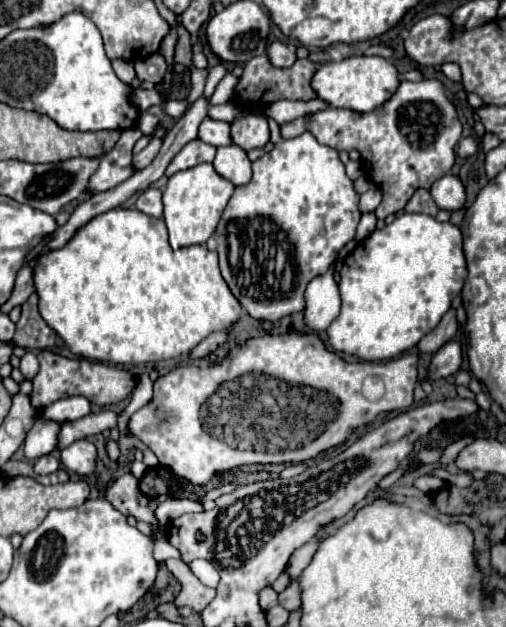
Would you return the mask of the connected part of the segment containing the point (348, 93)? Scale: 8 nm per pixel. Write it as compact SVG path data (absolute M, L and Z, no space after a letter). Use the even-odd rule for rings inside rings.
M353 56L343 62L327 62L319 66L313 78L313 86L319 98L329 102L329 106L355 112L373 112L395 94L399 84L399 72L393 62L379 56Z

